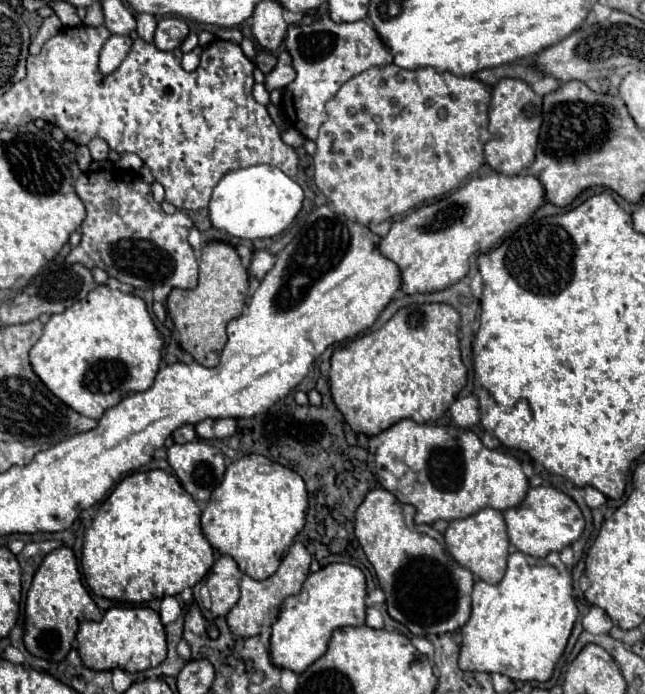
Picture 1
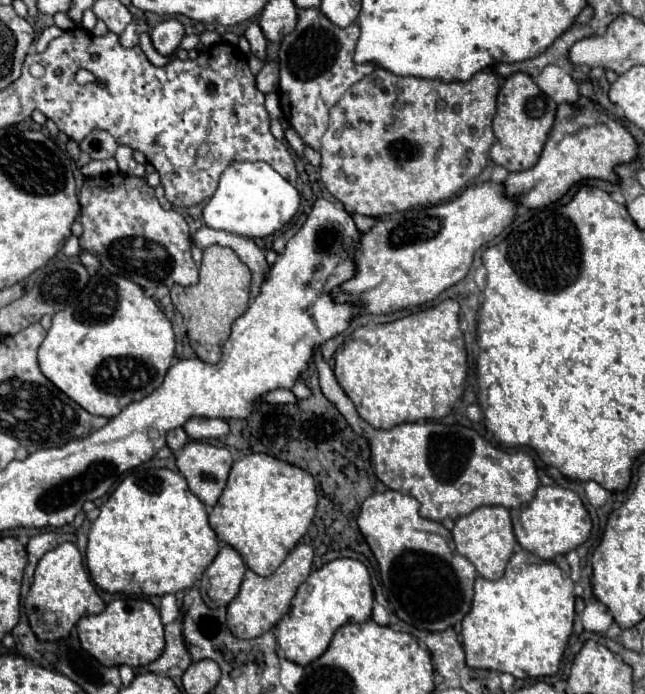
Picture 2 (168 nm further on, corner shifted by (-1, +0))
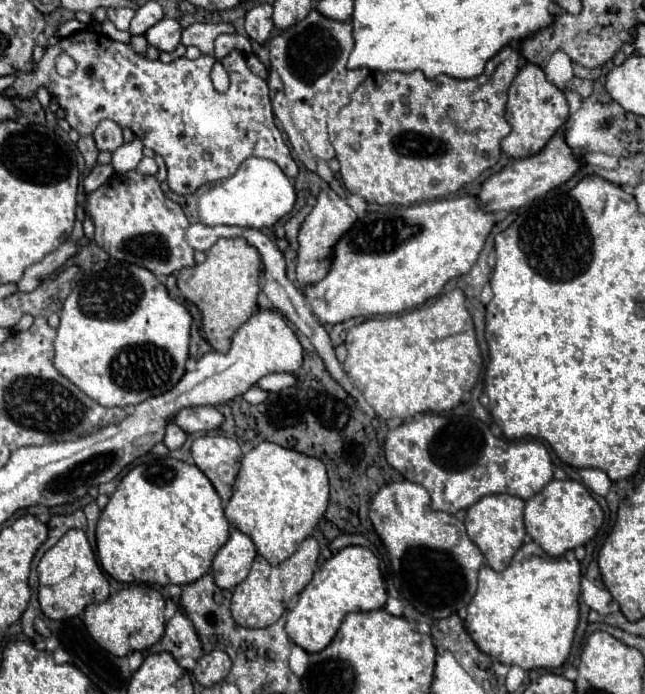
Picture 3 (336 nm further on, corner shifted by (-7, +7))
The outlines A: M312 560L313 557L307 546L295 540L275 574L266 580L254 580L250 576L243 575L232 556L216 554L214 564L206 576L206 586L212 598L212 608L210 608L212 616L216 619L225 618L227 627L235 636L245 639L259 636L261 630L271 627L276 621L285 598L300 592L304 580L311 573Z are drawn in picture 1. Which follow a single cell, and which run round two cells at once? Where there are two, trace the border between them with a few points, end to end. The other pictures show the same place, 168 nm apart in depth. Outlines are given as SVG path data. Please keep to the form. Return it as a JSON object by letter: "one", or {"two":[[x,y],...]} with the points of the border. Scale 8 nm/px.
{"A":{"two":[[243,575],[238,583],[240,592],[237,602],[227,612],[225,617]]}}

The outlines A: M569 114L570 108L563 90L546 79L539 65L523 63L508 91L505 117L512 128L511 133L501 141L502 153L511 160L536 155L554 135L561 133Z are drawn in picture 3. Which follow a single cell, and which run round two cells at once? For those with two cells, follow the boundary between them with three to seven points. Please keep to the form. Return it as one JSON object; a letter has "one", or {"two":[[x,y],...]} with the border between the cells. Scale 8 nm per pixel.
{"A":"one"}

